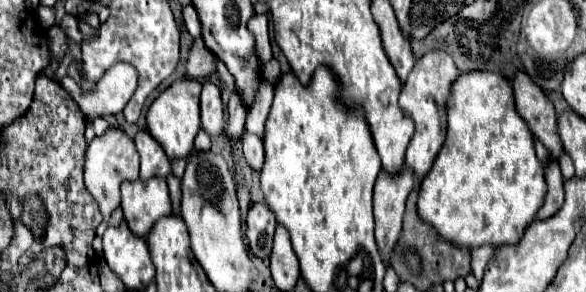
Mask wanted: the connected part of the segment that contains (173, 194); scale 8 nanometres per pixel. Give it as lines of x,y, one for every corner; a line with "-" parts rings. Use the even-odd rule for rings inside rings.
175,175
167,177
167,185
169,185
169,197
173,201
173,213
179,215
179,205
181,205
181,181

